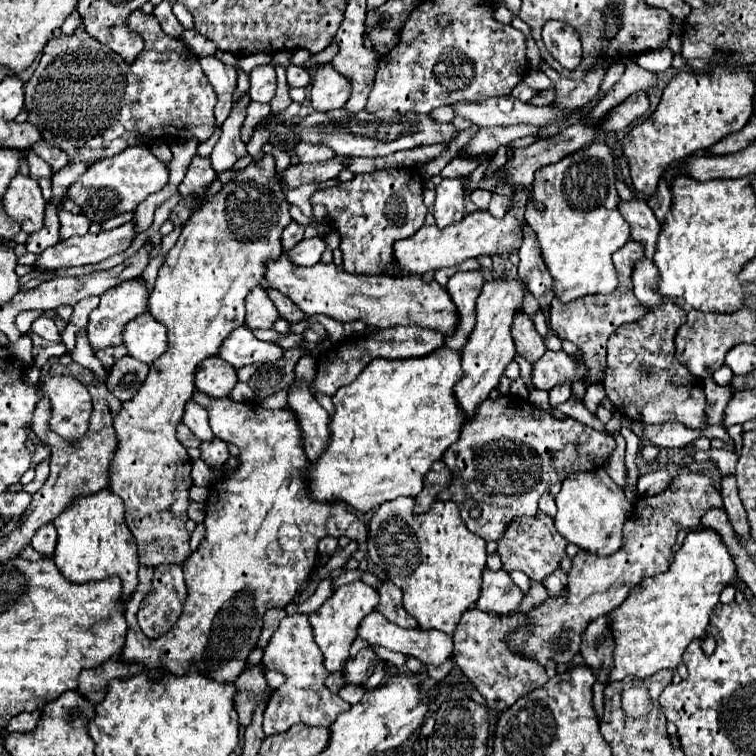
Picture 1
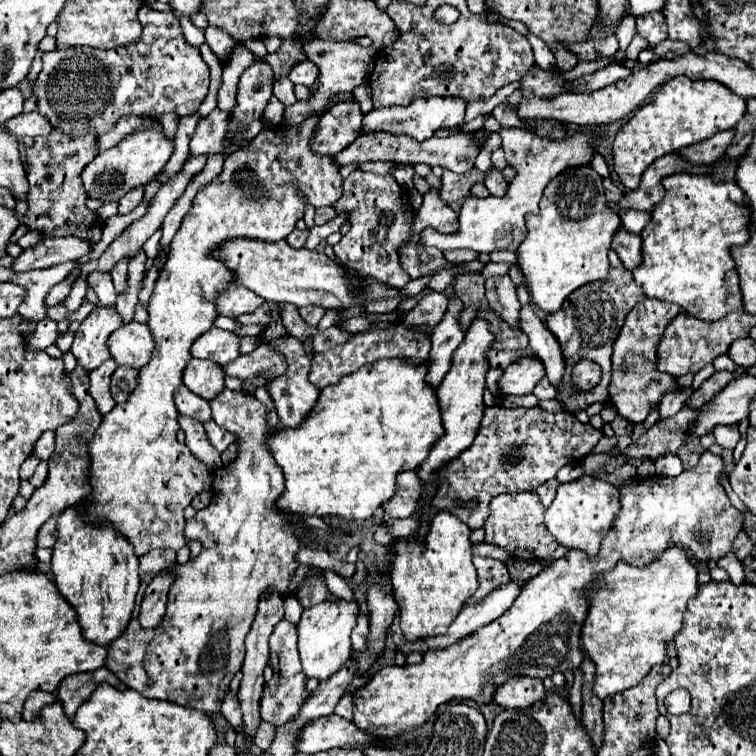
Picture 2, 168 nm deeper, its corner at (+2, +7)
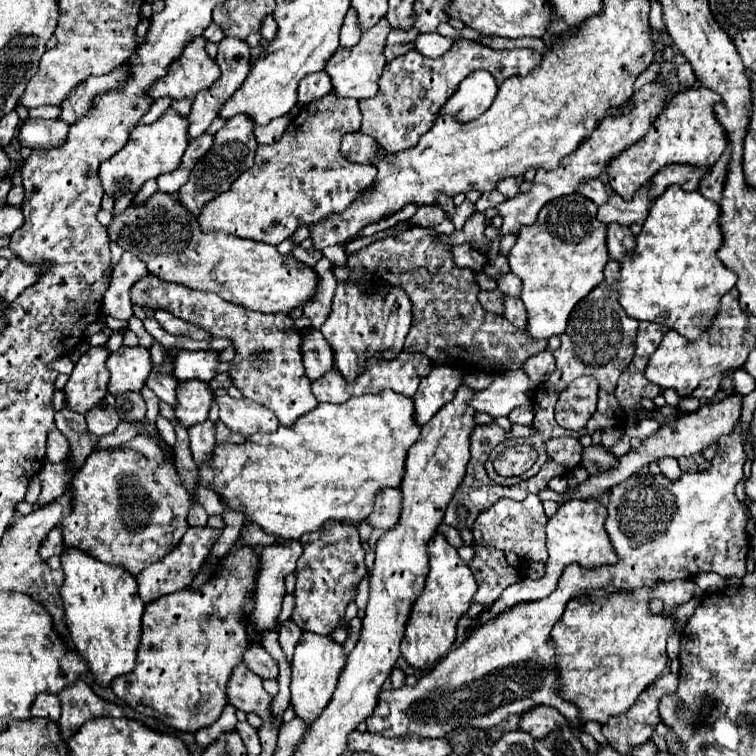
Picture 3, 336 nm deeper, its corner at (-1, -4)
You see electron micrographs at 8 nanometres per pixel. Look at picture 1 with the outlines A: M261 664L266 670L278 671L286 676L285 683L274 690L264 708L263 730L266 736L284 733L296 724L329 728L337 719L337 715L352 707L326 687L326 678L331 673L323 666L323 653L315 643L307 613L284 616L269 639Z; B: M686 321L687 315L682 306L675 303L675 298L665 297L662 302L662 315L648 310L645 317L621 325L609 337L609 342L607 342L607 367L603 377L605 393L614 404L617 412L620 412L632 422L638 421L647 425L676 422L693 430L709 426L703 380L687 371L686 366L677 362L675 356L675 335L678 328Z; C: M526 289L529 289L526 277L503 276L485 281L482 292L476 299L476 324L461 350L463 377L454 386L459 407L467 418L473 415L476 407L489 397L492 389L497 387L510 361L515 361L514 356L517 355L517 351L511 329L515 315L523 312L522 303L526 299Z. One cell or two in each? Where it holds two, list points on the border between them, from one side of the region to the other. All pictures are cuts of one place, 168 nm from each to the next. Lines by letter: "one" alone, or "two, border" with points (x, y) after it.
A: one
B: one
C: one

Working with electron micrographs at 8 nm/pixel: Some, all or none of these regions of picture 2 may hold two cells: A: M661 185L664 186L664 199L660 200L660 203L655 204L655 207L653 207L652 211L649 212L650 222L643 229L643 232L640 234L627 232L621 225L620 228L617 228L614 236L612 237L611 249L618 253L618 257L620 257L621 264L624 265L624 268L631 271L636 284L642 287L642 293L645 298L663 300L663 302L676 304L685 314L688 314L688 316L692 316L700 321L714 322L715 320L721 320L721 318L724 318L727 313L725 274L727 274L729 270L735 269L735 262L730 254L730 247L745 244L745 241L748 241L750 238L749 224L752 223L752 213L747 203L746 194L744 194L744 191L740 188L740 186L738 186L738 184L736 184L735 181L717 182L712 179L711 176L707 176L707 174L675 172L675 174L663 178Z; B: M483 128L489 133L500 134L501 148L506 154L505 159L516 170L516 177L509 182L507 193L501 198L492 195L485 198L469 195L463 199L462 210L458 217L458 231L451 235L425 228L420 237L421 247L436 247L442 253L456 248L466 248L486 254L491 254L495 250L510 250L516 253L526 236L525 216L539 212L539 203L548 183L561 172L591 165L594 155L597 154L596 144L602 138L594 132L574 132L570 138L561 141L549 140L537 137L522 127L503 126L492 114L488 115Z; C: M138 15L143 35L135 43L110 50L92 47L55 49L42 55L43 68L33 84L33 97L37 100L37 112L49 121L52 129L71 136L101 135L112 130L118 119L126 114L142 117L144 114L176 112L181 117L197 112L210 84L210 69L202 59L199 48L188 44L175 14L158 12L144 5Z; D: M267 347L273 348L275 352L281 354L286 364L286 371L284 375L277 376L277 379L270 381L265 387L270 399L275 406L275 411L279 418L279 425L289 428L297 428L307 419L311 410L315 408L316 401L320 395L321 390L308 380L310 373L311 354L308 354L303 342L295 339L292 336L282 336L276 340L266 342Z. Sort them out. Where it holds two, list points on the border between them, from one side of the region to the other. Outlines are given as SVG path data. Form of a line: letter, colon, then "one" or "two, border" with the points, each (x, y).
A: two, border (639, 234), (641, 239), (641, 259), (630, 270)
B: one
C: one
D: one

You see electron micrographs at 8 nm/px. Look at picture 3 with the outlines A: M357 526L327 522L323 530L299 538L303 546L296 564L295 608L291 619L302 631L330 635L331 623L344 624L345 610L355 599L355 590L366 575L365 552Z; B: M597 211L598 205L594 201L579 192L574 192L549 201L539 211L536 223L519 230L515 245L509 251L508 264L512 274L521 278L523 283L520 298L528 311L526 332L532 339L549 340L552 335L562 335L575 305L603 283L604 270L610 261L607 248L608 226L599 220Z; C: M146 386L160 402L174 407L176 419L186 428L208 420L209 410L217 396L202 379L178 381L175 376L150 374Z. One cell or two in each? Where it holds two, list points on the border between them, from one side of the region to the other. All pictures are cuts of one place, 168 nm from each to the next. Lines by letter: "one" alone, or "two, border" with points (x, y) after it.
A: one
B: one
C: two, border (178, 381), (175, 390), (177, 396), (176, 408)

